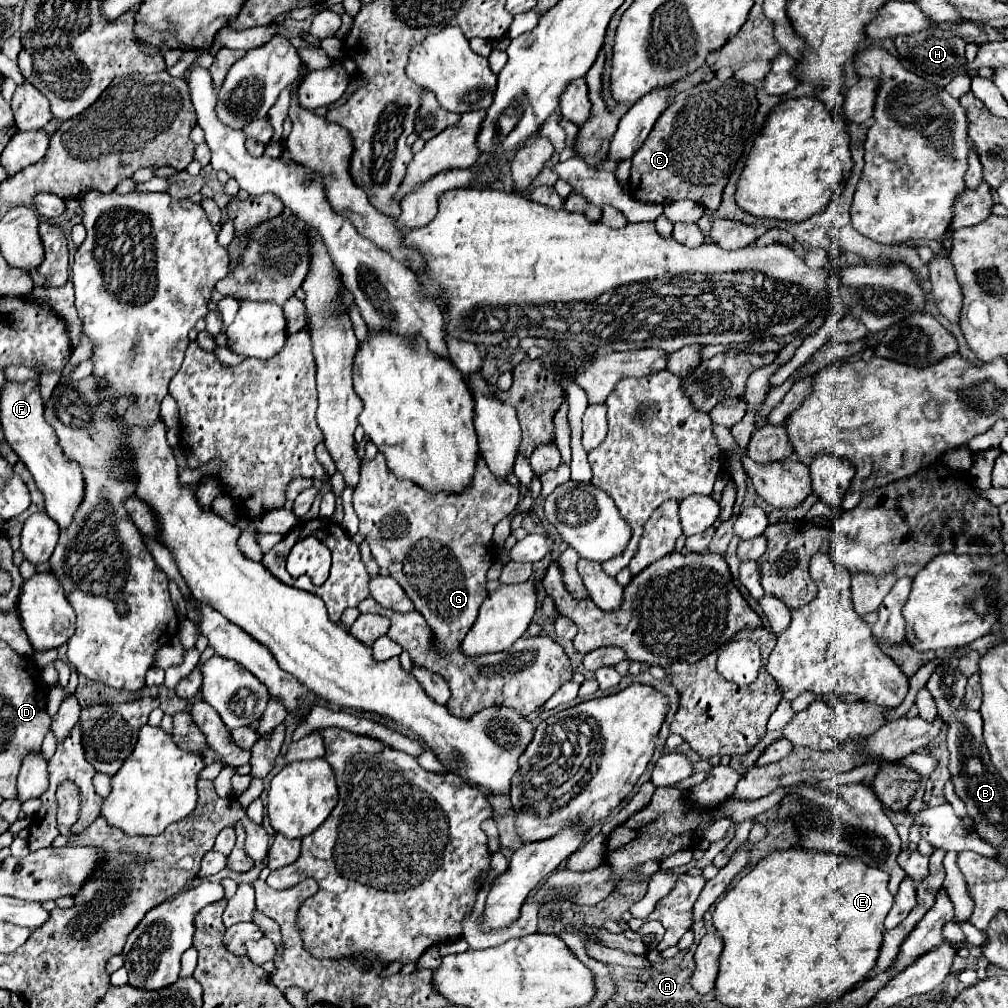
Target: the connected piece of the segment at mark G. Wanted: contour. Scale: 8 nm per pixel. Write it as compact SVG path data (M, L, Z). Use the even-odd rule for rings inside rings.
M383 453L361 465L361 481L353 493L353 509L359 517L359 533L371 545L371 553L379 567L389 569L389 575L403 587L415 609L427 619L435 633L435 643L443 651L459 647L467 631L477 619L477 611L487 597L485 573L493 565L491 535L495 525L511 515L519 501L519 491L511 483L499 483L489 471L485 459L477 461L477 471L471 487L461 495L437 493L431 495L411 481L399 481L387 467Z

